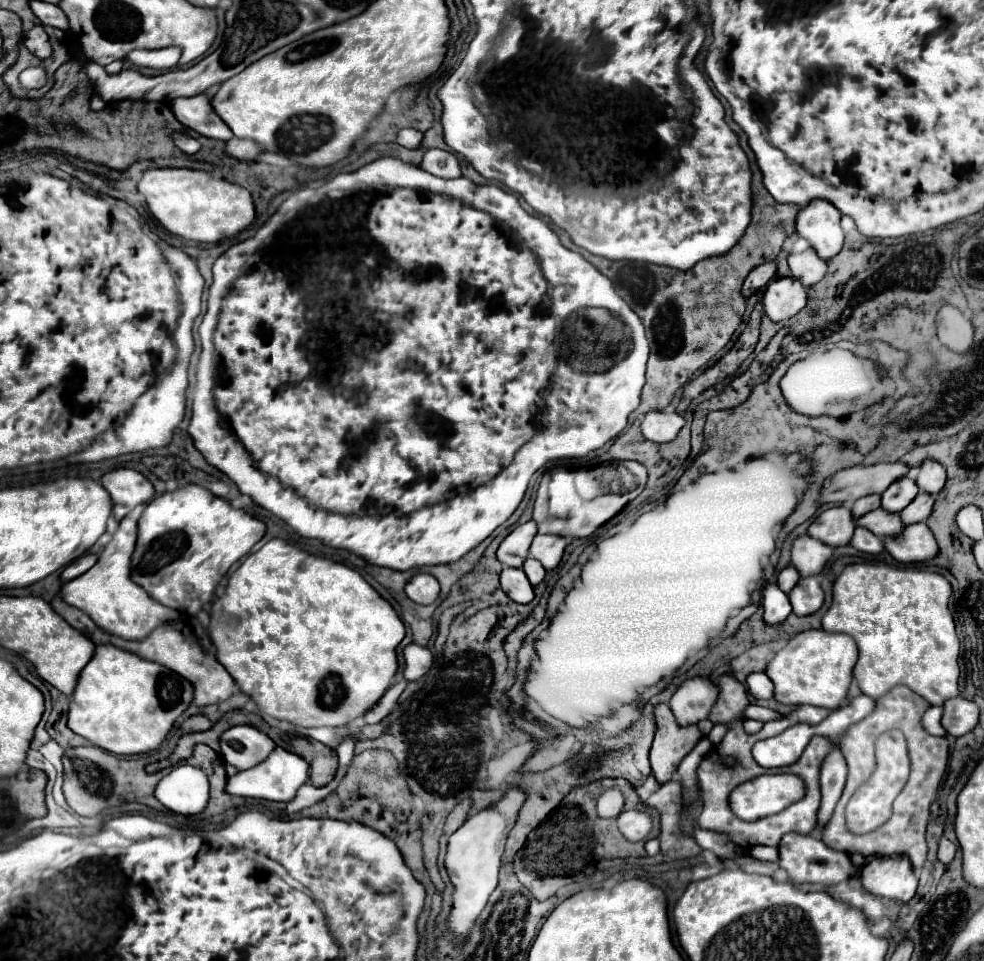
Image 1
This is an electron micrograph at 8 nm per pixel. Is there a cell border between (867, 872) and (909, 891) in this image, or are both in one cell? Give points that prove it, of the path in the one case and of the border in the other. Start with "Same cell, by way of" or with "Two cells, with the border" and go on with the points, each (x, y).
Same cell, by way of (889, 878)

